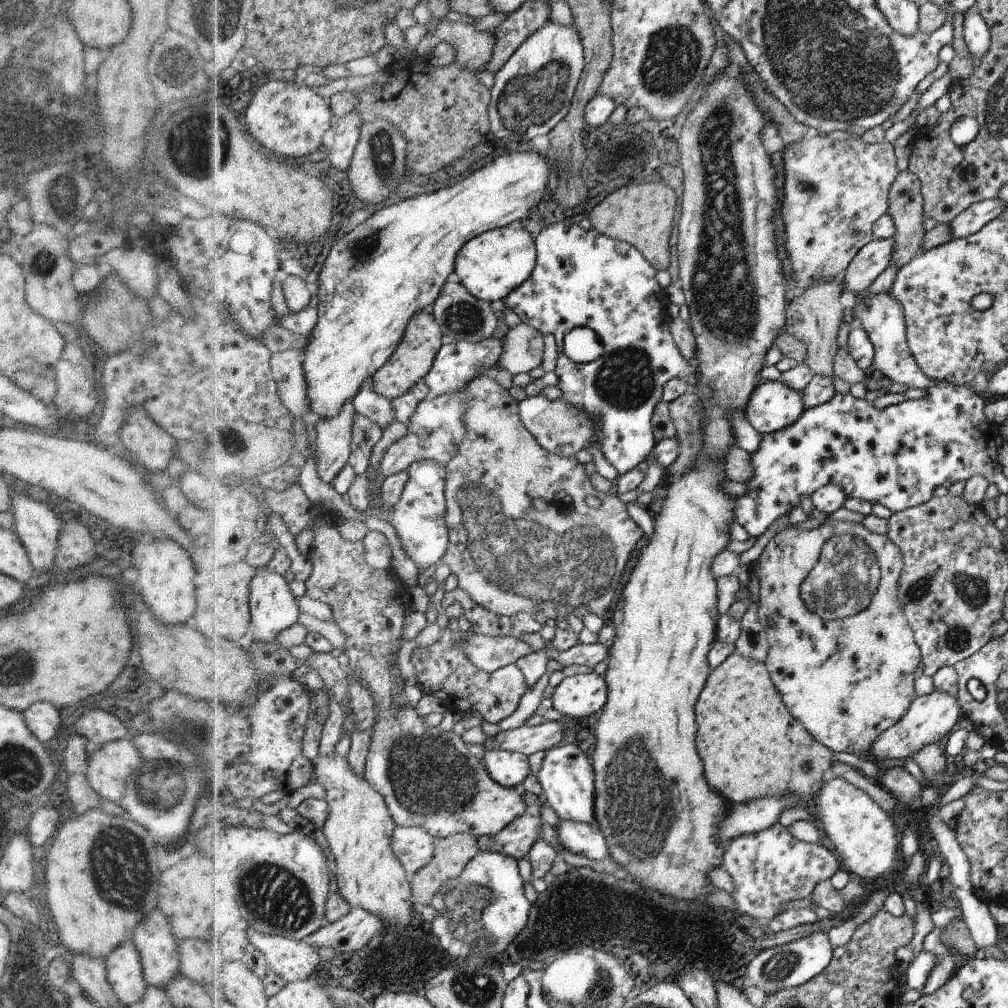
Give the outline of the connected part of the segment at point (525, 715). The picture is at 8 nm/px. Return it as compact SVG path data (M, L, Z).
M544 673L536 684L527 688L524 696L519 700L518 708L508 718L496 724L501 731L515 729L526 724L526 720L536 713L540 702L543 701L544 690L548 686L548 679L551 674Z

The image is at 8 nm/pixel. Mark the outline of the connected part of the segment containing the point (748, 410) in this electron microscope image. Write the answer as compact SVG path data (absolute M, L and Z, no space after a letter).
M782 379L763 381L754 390L744 408L748 422L760 434L780 431L796 423L806 408L802 392L795 391Z

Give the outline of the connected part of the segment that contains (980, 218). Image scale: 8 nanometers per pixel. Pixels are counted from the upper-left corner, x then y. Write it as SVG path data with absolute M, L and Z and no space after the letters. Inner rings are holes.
M999 198L974 203L950 223L951 235L954 239L961 239L978 232L985 224L994 220L1005 206L1006 203Z

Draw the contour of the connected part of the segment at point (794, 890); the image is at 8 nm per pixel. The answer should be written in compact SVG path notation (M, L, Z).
M774 823L764 831L737 836L723 854L722 868L730 874L735 891L733 896L739 912L769 922L778 916L778 908L790 900L813 894L818 884L826 882L838 871L838 860L822 842L807 843L792 836L782 823Z

